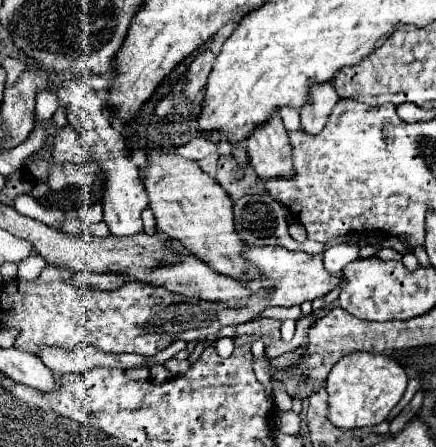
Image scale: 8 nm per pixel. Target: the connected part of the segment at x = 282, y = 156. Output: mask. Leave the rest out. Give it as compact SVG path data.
M278 110L246 138L248 158L260 178L292 174L292 148Z

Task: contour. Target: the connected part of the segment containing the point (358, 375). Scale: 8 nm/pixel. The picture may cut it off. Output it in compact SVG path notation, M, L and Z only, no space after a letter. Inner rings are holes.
M350 352L340 358L328 374L328 420L338 428L374 426L388 418L390 410L400 402L408 384L408 376L394 358L374 352Z

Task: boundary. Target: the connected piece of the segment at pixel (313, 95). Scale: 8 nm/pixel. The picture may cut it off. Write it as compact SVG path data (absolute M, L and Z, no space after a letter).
M314 82L314 86L310 88L308 106L300 108L302 128L310 130L310 134L318 134L324 128L328 114L332 112L336 102L338 94L330 82Z

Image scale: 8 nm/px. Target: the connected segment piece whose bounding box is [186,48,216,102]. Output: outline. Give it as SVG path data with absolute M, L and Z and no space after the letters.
M206 48L204 52L200 52L200 54L192 60L192 64L190 64L190 68L188 68L188 84L186 84L186 92L188 92L188 100L190 100L190 102L196 100L198 92L200 92L202 86L206 84L214 60L216 60L216 56L214 56L208 48Z

